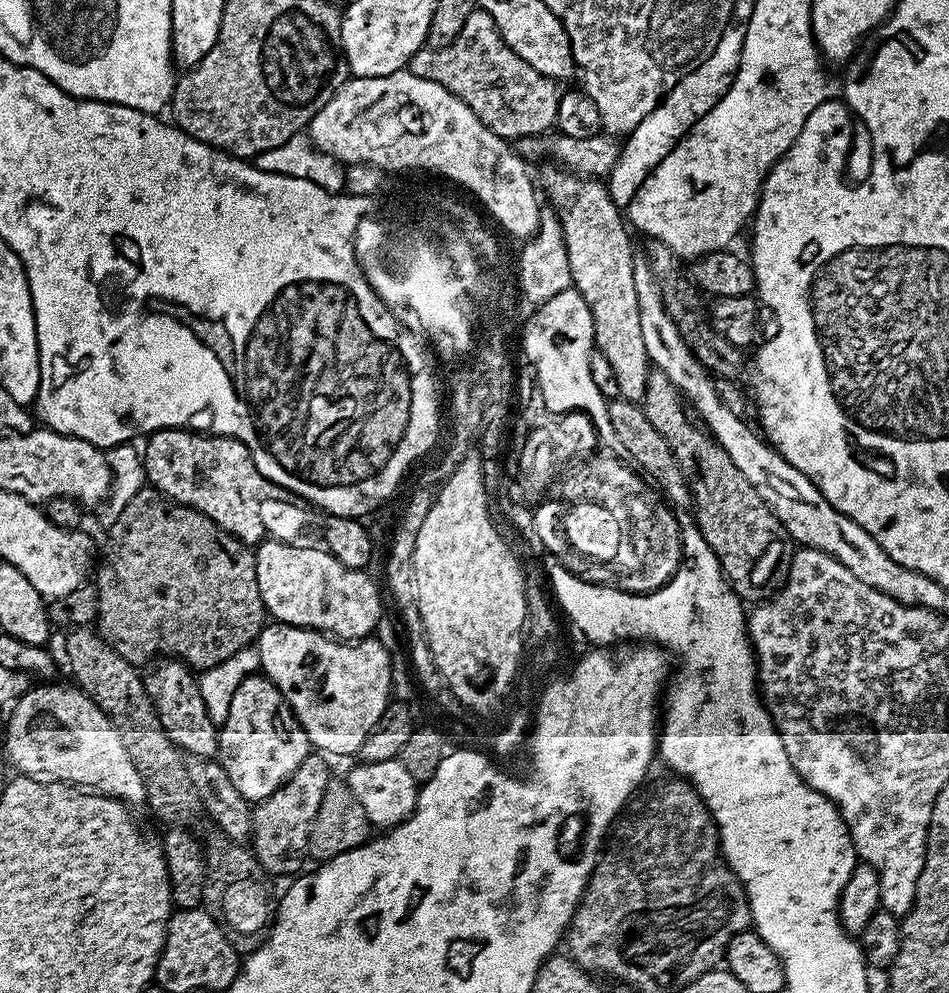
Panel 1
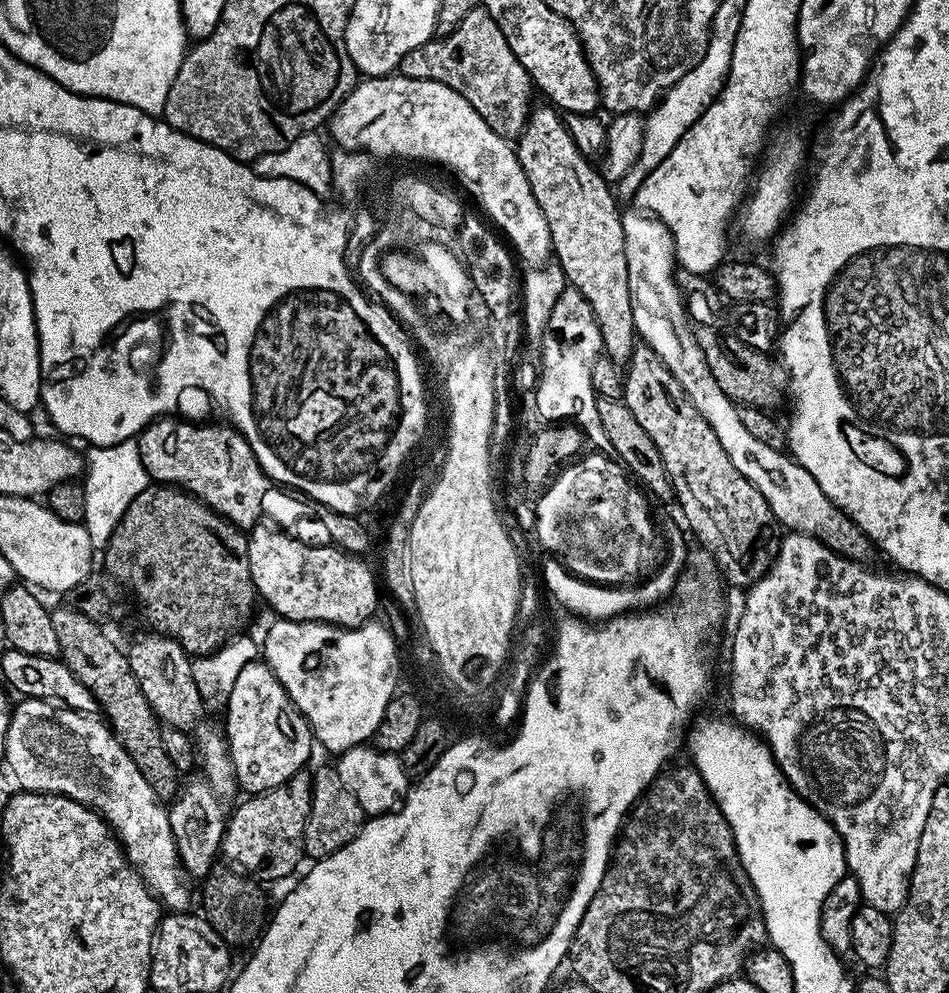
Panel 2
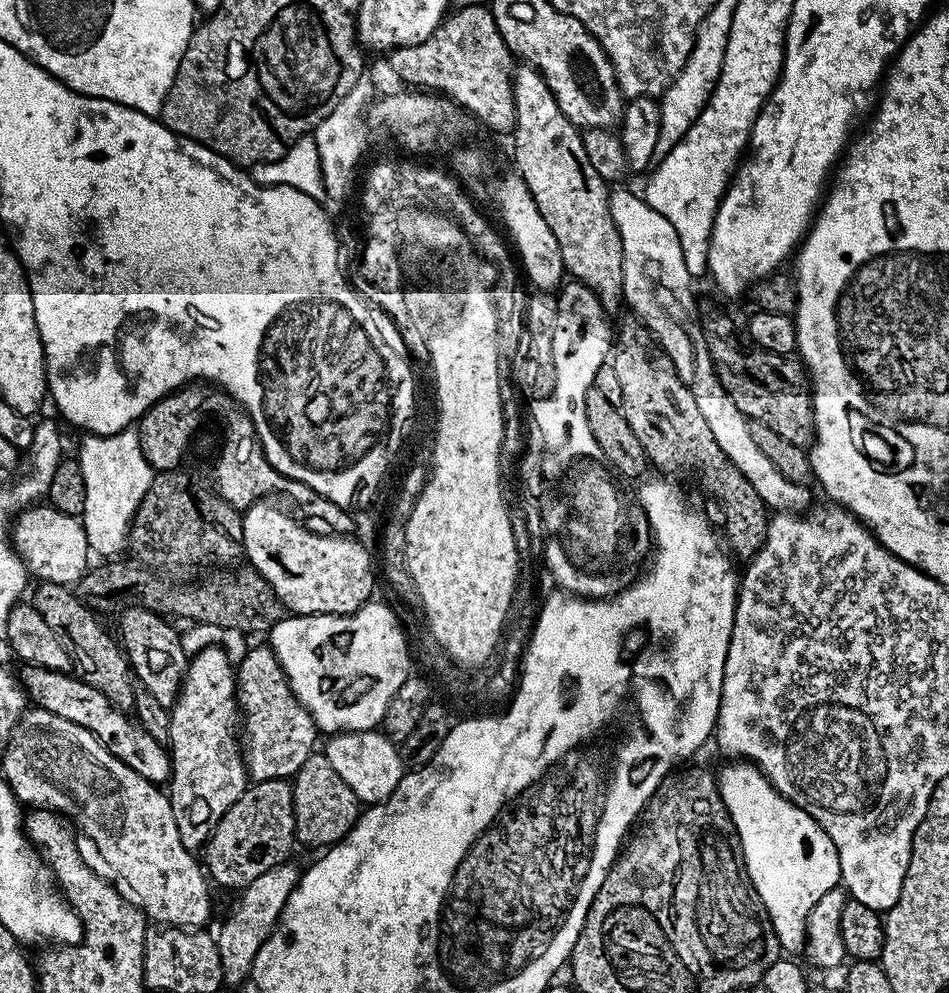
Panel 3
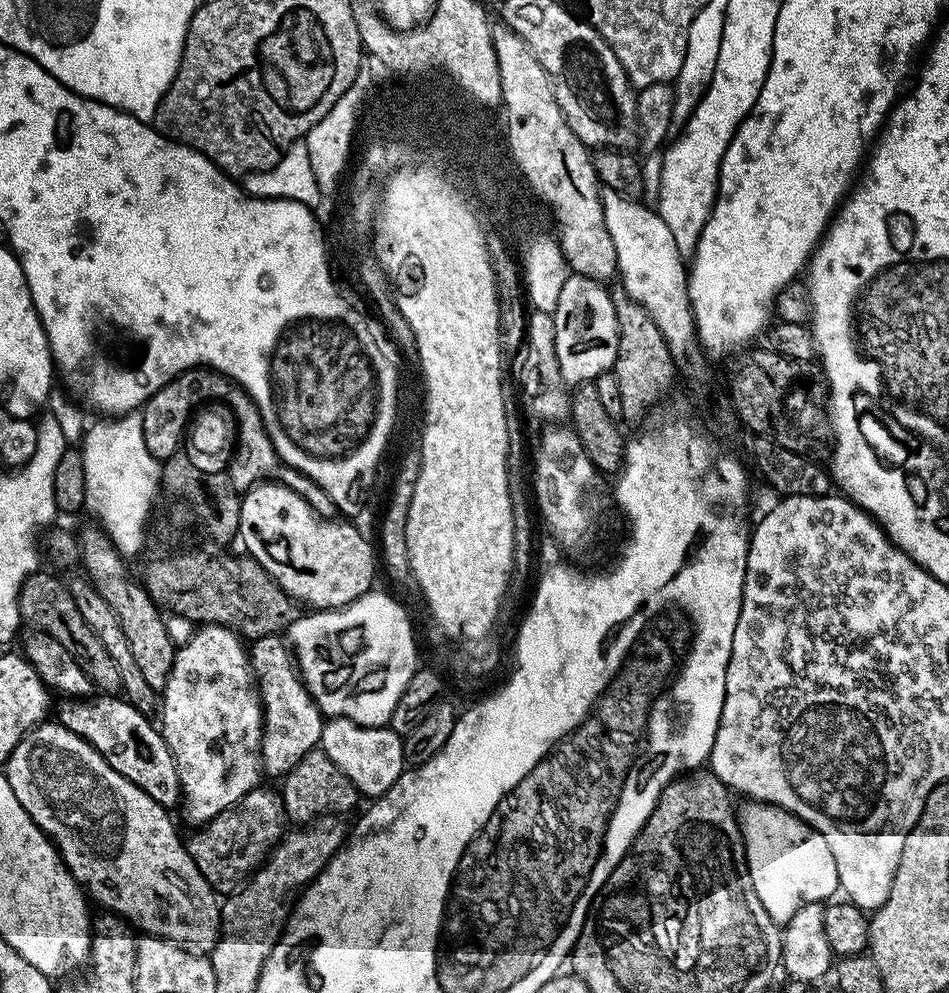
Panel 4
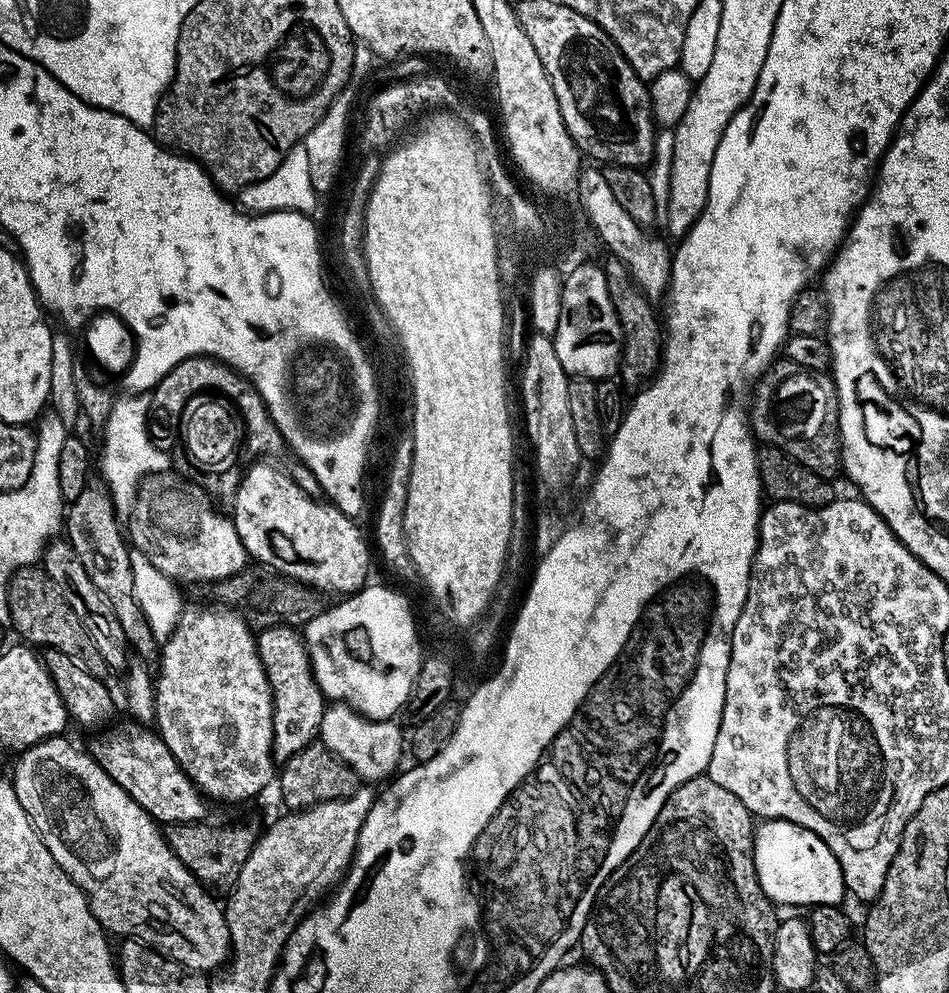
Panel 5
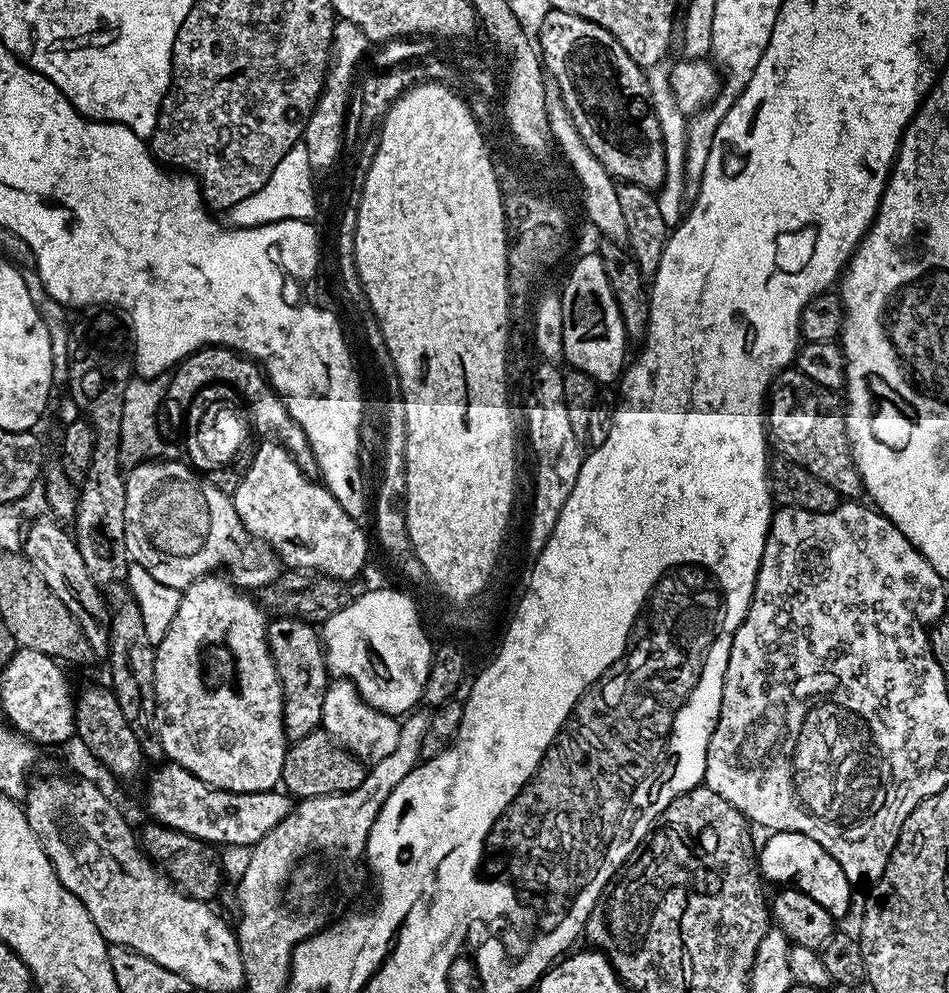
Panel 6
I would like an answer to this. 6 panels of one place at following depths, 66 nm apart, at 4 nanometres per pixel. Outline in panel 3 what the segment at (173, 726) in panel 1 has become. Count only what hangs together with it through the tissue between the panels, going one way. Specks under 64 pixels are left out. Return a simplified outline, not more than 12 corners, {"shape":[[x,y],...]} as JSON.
{"shape":[[143,606],[119,613],[132,675],[171,706],[189,657],[181,633]]}

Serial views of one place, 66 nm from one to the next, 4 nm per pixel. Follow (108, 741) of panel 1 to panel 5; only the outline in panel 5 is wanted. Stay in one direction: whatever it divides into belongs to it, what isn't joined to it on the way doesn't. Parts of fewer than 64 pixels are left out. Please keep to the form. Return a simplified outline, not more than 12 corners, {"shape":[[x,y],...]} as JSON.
{"shape":[[25,748],[14,794],[105,933],[188,970],[221,901],[85,749]]}

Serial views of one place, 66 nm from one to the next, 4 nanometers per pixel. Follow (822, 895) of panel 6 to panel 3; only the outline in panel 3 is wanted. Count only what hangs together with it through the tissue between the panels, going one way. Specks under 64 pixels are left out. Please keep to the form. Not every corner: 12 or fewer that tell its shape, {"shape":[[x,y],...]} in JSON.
{"shape":[[755,764],[718,772],[780,947],[841,883],[830,834]]}

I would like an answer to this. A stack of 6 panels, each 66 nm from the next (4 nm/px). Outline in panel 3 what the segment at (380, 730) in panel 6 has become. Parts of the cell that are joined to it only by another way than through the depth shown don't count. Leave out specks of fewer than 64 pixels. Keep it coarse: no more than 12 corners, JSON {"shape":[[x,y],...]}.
{"shape":[[383,731],[322,748],[361,805],[394,794],[406,769]]}

